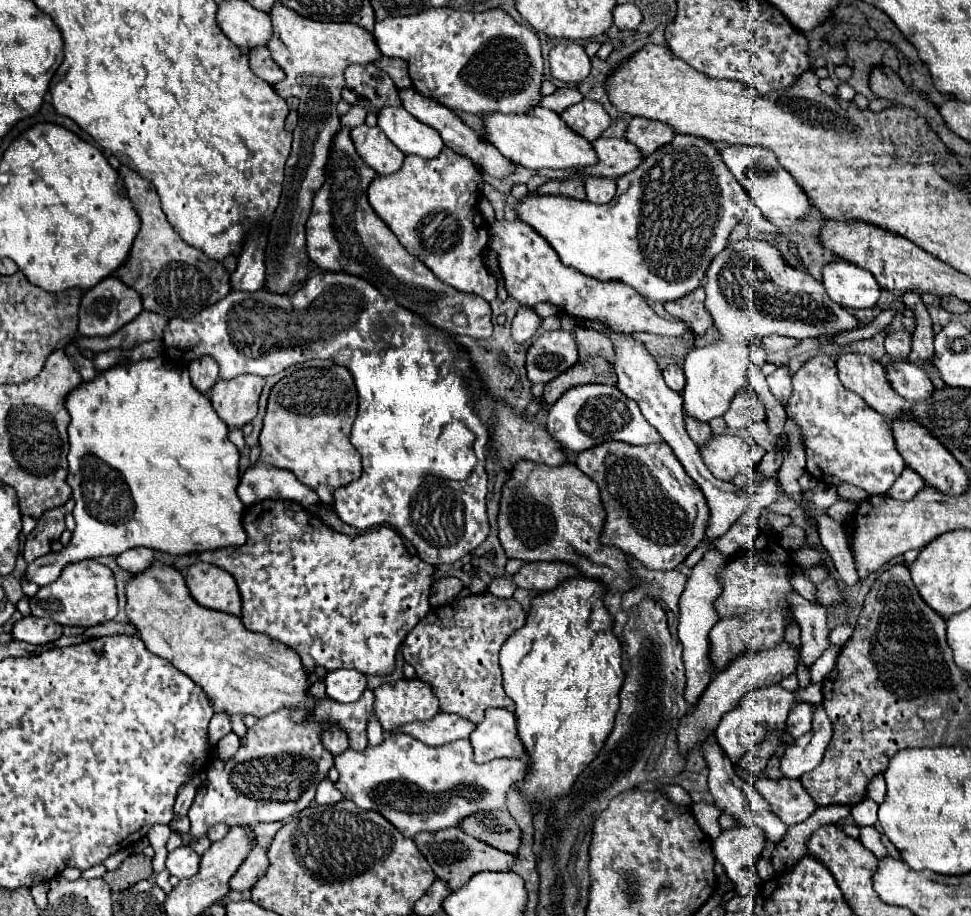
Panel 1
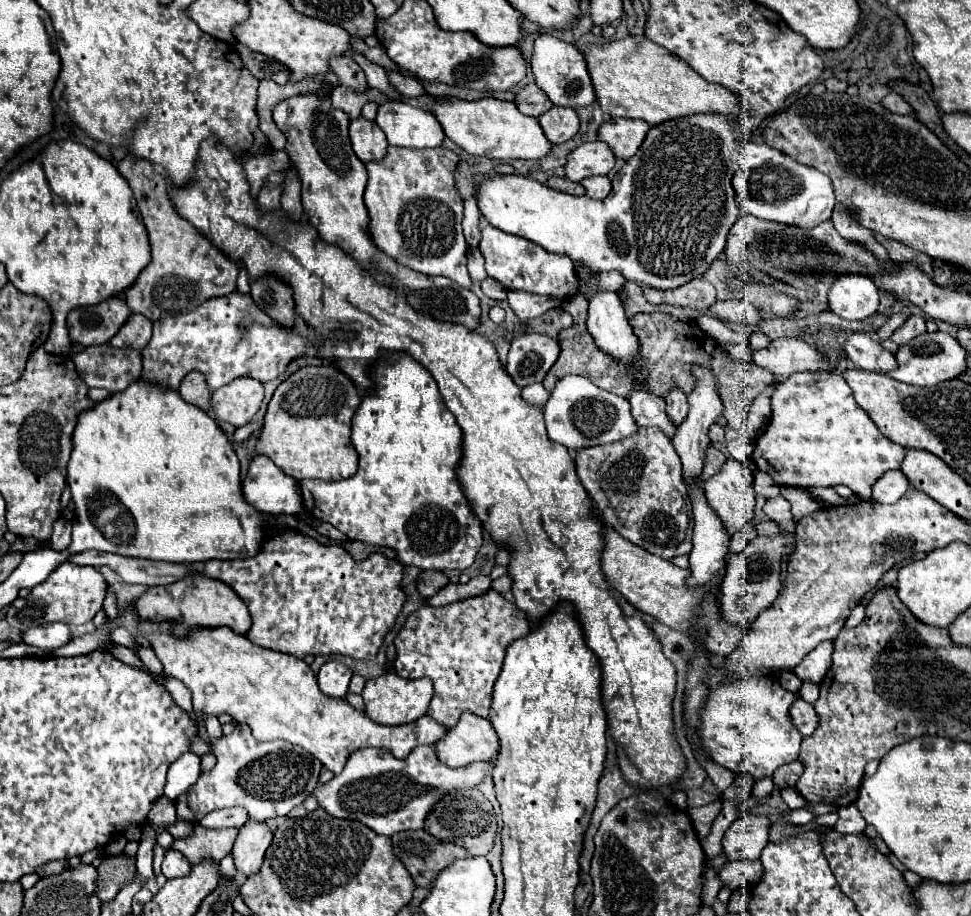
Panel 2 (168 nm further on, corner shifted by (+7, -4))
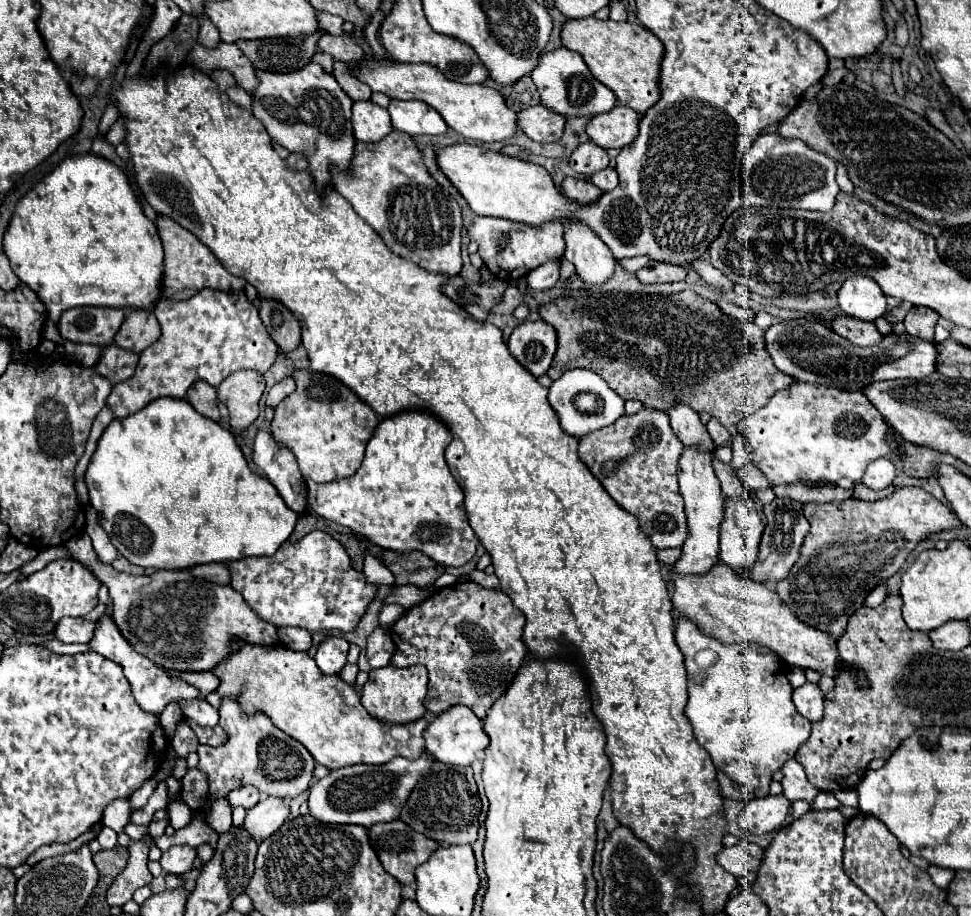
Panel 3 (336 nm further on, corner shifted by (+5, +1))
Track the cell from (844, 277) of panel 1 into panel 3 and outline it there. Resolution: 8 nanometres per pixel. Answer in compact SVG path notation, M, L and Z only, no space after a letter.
M871 277L847 279L841 285L837 297L839 297L839 307L845 315L851 315L863 321L875 321L887 309L885 295Z

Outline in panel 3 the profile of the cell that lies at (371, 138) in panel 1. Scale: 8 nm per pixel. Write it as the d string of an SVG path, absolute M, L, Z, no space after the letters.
M371 101L353 103L351 123L353 123L355 139L363 141L363 143L381 141L385 135L389 135L393 131L387 109L375 105Z

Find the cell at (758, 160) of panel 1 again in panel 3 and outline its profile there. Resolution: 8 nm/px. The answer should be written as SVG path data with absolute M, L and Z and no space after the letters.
M763 133L757 137L745 155L743 169L747 173L747 191L751 193L751 197L743 197L743 201L753 207L829 211L839 193L839 185L835 183L837 165L833 159L815 153L799 139L785 139L777 133Z

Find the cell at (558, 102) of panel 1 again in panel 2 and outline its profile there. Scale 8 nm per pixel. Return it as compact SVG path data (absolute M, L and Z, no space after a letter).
M531 82L531 84L527 84L525 88L521 88L521 90L515 94L515 106L517 106L519 112L537 118L539 114L547 112L553 104L549 102L547 94Z

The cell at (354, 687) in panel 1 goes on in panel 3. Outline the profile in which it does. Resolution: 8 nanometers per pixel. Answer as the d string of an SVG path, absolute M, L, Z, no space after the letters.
M341 637L325 639L315 655L317 667L327 675L339 675L341 669L347 665L347 649L349 643Z

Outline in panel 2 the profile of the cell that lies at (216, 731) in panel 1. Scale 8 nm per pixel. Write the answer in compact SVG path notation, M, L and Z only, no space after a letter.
M185 752L181 758L177 758L177 762L173 762L169 766L167 772L167 782L165 782L165 790L163 794L169 800L177 800L181 794L187 794L187 790L193 786L193 782L197 782L201 768L199 768L199 756Z

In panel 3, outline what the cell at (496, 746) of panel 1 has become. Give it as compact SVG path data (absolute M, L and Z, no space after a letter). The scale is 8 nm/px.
M455 705L445 713L437 715L423 733L427 751L447 765L471 765L473 761L477 761L479 755L487 749L489 737L483 729L483 721L475 719L473 715L475 713L471 713L471 709L467 709L465 705Z

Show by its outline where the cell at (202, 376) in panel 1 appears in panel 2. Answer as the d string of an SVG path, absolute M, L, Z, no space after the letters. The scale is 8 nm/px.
M187 374L181 382L181 388L179 388L179 394L185 402L201 408L201 410L209 410L211 406L211 390L207 388L207 382L205 382L205 376L203 374Z

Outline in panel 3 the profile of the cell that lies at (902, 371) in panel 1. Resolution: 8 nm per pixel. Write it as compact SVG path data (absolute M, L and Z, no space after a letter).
M837 317L831 325L833 325L835 333L839 333L843 339L847 339L859 347L871 347L871 345L879 345L879 341L883 341L883 335L869 321L861 321L855 317Z

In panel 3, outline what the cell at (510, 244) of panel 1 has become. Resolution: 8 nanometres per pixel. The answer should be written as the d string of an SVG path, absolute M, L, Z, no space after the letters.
M477 217L469 227L469 237L479 245L479 255L487 269L503 281L517 281L527 275L531 269L547 261L555 261L555 257L563 257L565 241L563 241L563 225L547 223L543 227L529 227L523 223L513 223L495 217Z

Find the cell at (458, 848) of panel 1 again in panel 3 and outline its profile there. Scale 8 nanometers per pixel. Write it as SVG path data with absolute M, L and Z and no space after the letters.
M389 821L389 823L379 823L369 829L371 845L375 847L383 867L387 873L391 873L399 883L407 885L415 881L415 869L431 857L431 853L439 847L439 841L431 841L429 837L423 837L423 833L415 833L407 823L403 821Z

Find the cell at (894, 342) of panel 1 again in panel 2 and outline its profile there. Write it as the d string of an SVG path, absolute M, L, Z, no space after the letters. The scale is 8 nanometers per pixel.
M909 316L903 322L903 326L893 334L893 342L897 346L901 346L919 334L925 334L925 318L923 316Z

